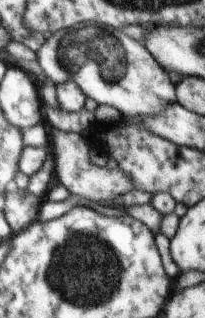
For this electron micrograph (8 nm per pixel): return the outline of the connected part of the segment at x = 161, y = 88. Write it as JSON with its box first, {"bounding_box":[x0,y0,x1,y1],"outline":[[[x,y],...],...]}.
{"bounding_box":[37,24,177,117],"outline":[[[90,24],[82,28],[55,31],[37,50],[38,62],[53,83],[74,81],[84,94],[98,104],[108,104],[126,117],[157,115],[177,102],[174,82],[167,71],[136,41],[120,29]]]}

